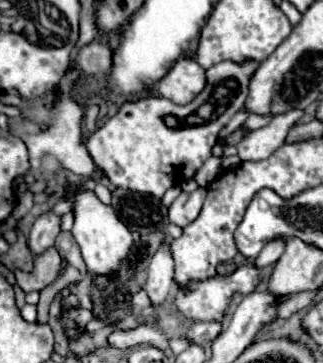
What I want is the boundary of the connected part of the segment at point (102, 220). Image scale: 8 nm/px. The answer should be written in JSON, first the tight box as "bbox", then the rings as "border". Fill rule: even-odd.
{"bbox":[63,184,133,274],"border":[[[83,184],[65,186],[63,198],[71,202],[71,212],[73,212],[73,218],[75,218],[71,234],[73,234],[73,238],[77,240],[77,244],[83,252],[87,268],[93,274],[113,272],[119,266],[119,262],[127,256],[127,252],[133,244],[133,238],[131,238],[131,232],[127,230],[127,226],[123,222],[119,222],[119,218],[115,216],[111,206],[103,204],[93,190],[85,190]]]}

